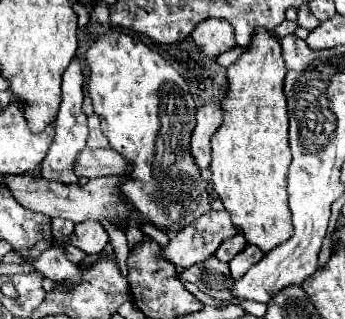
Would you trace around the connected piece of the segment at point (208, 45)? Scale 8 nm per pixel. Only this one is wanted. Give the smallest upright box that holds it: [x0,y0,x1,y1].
[191,18,235,56]

